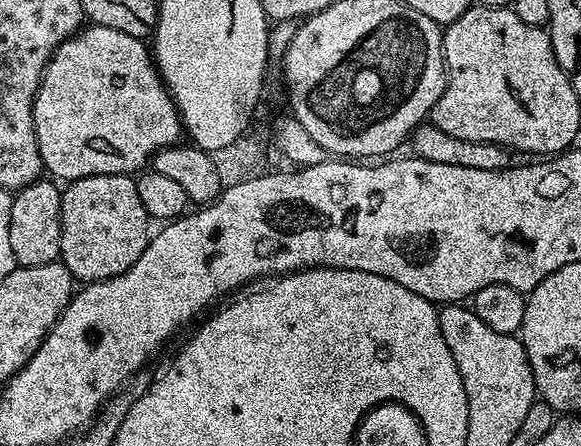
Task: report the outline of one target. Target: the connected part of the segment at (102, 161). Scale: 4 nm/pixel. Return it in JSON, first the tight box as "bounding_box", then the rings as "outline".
{"bounding_box":[33,24,185,182],"outline":[[[91,24],[76,32],[74,36],[70,36],[64,44],[59,45],[54,55],[51,56],[47,69],[43,71],[43,81],[35,99],[33,124],[44,169],[56,181],[70,182],[72,180],[80,180],[86,176],[96,176],[97,174],[117,174],[118,176],[135,174],[140,170],[146,169],[151,157],[156,156],[161,149],[180,143],[181,137],[185,132],[183,122],[179,119],[179,112],[175,108],[175,103],[171,101],[171,96],[163,84],[163,78],[159,75],[159,69],[155,66],[152,49],[148,45],[146,48],[143,44],[146,43],[133,34],[121,34],[121,30],[109,30],[109,26]]]}

